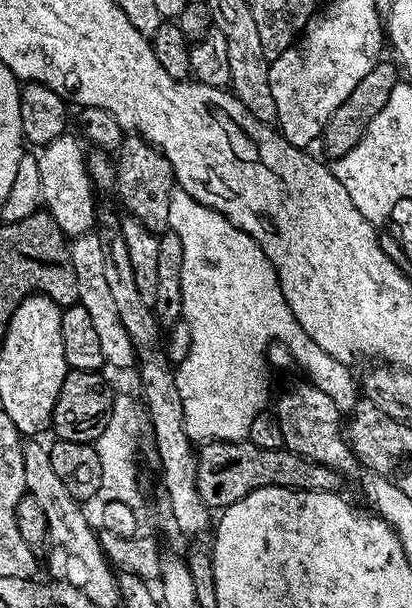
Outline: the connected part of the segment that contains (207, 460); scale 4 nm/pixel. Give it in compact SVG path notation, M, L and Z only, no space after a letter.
M248 440L244 442L206 442L200 447L197 460L197 487L199 496L210 508L224 508L243 500L259 488L291 488L307 492L338 493L343 476L338 470L327 468L309 458L284 448L259 448Z

